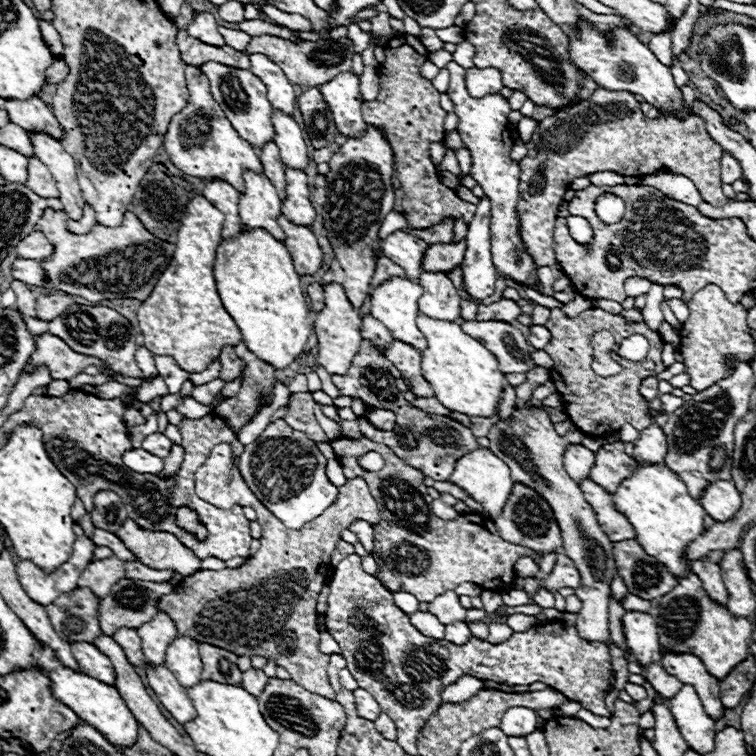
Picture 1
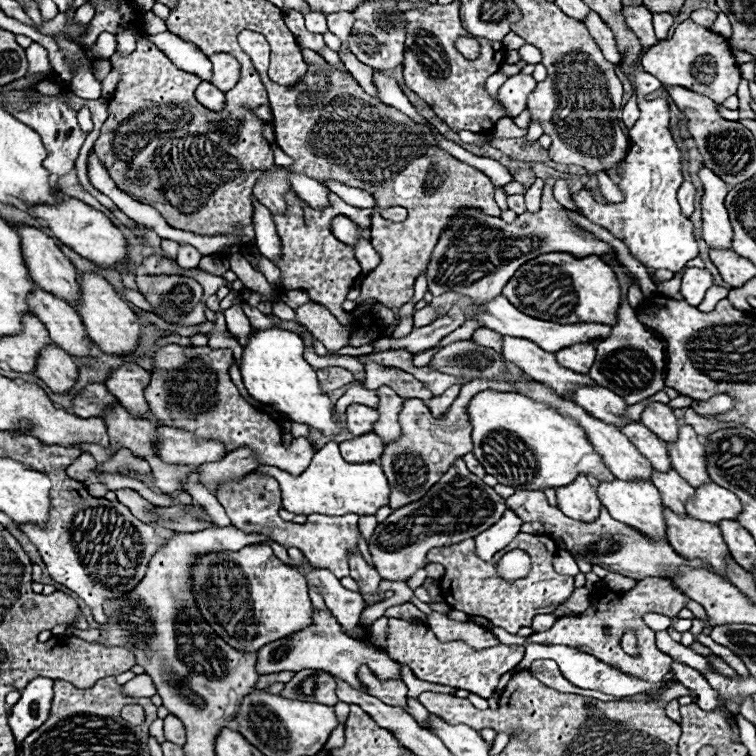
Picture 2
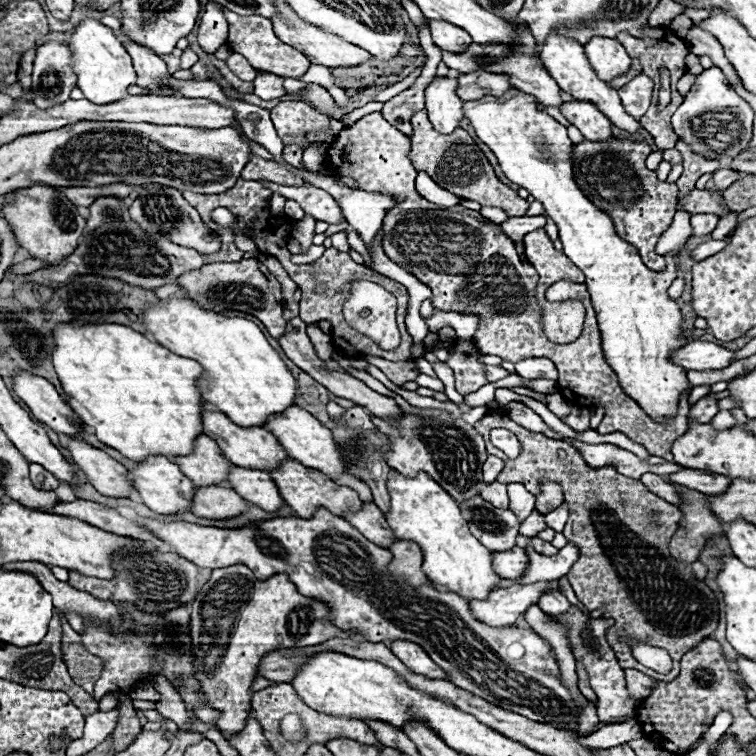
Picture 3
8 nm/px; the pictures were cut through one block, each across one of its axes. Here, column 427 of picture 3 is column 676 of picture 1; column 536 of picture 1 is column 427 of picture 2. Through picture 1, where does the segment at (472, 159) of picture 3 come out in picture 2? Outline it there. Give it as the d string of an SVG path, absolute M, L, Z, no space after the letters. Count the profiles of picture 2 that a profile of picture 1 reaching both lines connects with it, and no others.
M240 32L238 42L242 50L252 58L254 68L258 70L268 90L276 144L290 158L294 158L294 164L288 170L308 174L316 180L336 178L348 186L368 190L378 202L376 210L388 206L402 206L408 210L408 222L388 222L380 218L380 214L372 216L371 244L382 256L382 262L364 278L362 296L376 300L386 308L400 308L414 296L414 280L422 270L426 270L440 232L444 232L444 226L450 224L452 216L456 216L462 208L476 208L484 210L484 214L488 216L500 216L500 210L494 202L494 184L490 182L490 178L442 150L436 144L430 126L418 124L400 110L372 98L360 88L360 84L350 74L344 74L328 62L324 66L308 64L306 74L296 84L280 86L272 82L266 74L270 61L270 46L266 38L257 32Z

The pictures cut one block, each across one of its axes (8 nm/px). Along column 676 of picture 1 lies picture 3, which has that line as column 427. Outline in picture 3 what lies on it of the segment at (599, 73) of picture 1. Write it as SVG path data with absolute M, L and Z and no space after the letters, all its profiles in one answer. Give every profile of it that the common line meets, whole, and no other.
M434 78L426 88L428 118L440 134L452 134L464 118L464 102L454 94L454 78Z

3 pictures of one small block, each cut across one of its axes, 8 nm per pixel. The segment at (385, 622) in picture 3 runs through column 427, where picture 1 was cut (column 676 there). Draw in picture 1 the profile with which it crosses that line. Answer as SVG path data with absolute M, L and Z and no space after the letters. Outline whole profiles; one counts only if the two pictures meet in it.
M688 574L688 578L680 580L678 586L658 600L658 634L660 646L672 652L692 652L696 654L706 670L714 678L724 678L732 666L742 662L750 650L752 624L746 618L734 618L726 606L712 602L712 598L704 592L702 582L696 574Z

